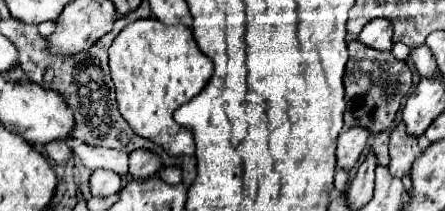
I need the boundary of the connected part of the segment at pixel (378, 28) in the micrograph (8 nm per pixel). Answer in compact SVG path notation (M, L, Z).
M373 19L359 33L361 43L365 43L369 47L375 47L379 51L389 51L391 49L391 45L393 45L391 37L393 37L393 27L391 27L389 19Z

